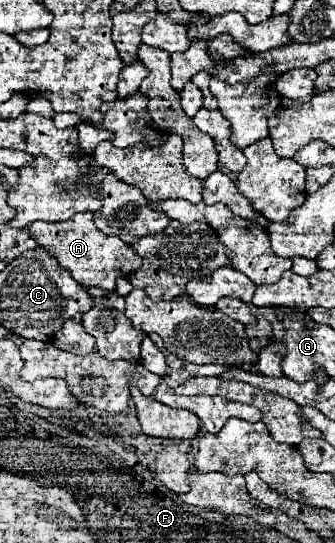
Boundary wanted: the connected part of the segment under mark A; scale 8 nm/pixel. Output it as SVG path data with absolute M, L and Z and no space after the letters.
M79 212L67 222L41 222L39 220L39 222L29 224L27 230L31 238L35 238L39 246L47 248L57 258L59 266L69 270L73 280L81 284L83 288L97 286L111 292L115 290L115 280L119 276L127 276L141 266L141 260L131 246L127 246L117 236L107 236L95 228L91 212Z

